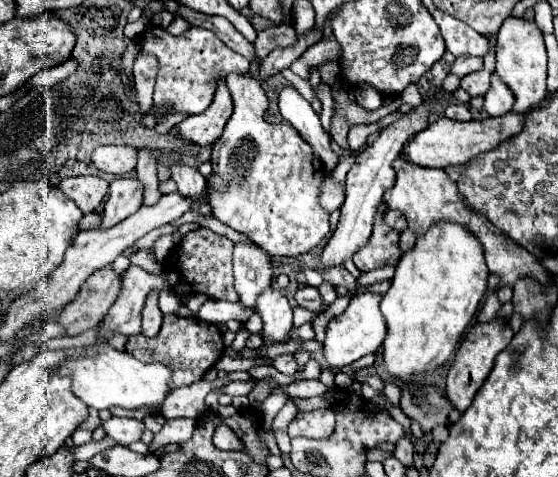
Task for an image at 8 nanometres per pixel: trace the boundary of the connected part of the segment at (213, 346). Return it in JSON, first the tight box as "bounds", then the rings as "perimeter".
{"bounds":[125,315,225,389],"perimeter":[[[165,315],[161,331],[157,333],[157,337],[151,337],[151,339],[145,335],[129,337],[125,351],[143,363],[155,363],[157,361],[157,363],[167,365],[173,371],[169,387],[175,389],[203,379],[205,371],[209,371],[219,361],[219,357],[223,355],[225,345],[223,345],[223,335],[221,335],[217,325],[195,319],[195,317]]]}

